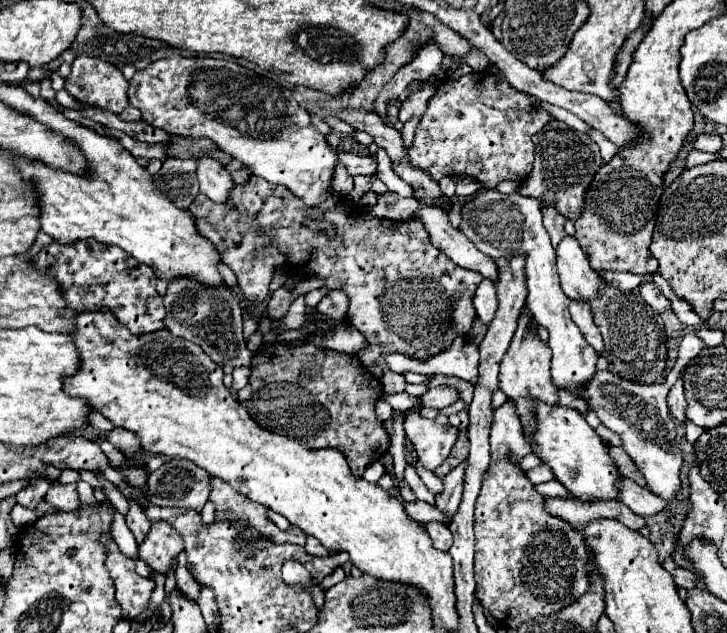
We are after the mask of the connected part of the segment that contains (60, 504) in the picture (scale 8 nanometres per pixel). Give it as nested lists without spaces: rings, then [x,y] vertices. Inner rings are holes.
[[[76,484],[52,486],[52,488],[48,490],[48,494],[44,496],[44,502],[48,502],[50,506],[54,506],[54,508],[58,508],[58,510],[76,510],[76,508],[80,508]]]

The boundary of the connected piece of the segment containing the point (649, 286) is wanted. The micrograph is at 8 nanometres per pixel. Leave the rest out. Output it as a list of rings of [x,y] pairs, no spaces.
[[[642,282],[640,294],[646,300],[646,304],[652,306],[656,312],[666,312],[668,310],[668,298],[652,282]]]

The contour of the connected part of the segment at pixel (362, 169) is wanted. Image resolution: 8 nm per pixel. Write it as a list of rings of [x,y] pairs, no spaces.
[[[338,152],[338,162],[342,162],[352,176],[354,174],[370,176],[376,172],[376,162],[370,156],[356,156],[356,154],[348,154],[348,152]]]

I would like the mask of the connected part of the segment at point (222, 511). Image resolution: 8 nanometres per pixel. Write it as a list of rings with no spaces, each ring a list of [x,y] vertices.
[[[212,478],[212,492],[210,500],[215,505],[216,518],[226,518],[234,520],[238,518],[240,522],[256,528],[262,536],[262,540],[272,540],[274,544],[298,544],[305,546],[306,535],[300,528],[298,532],[282,532],[270,518],[268,512],[270,508],[264,508],[262,504],[252,502],[246,496],[236,492],[220,478]]]

